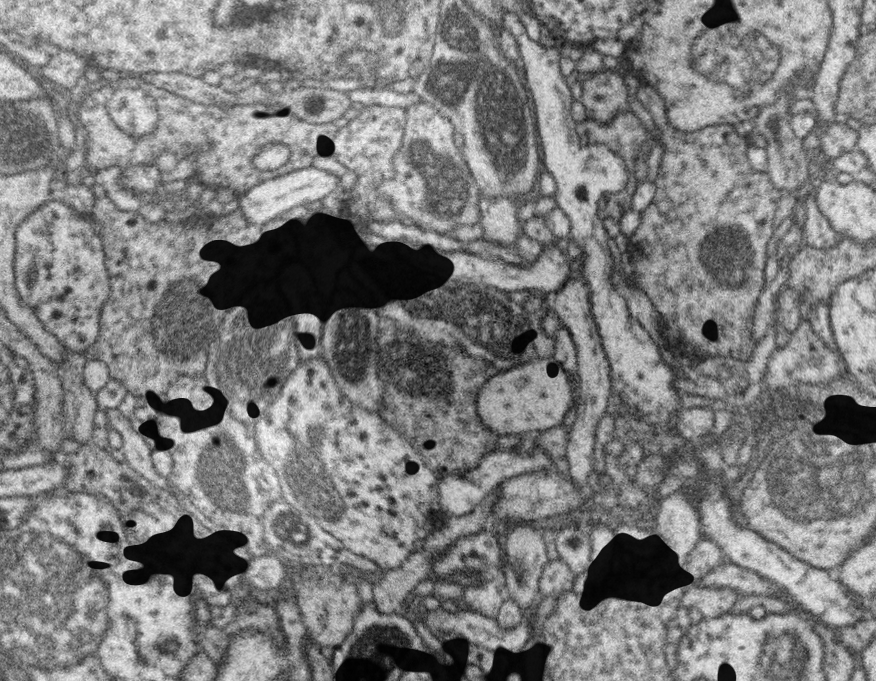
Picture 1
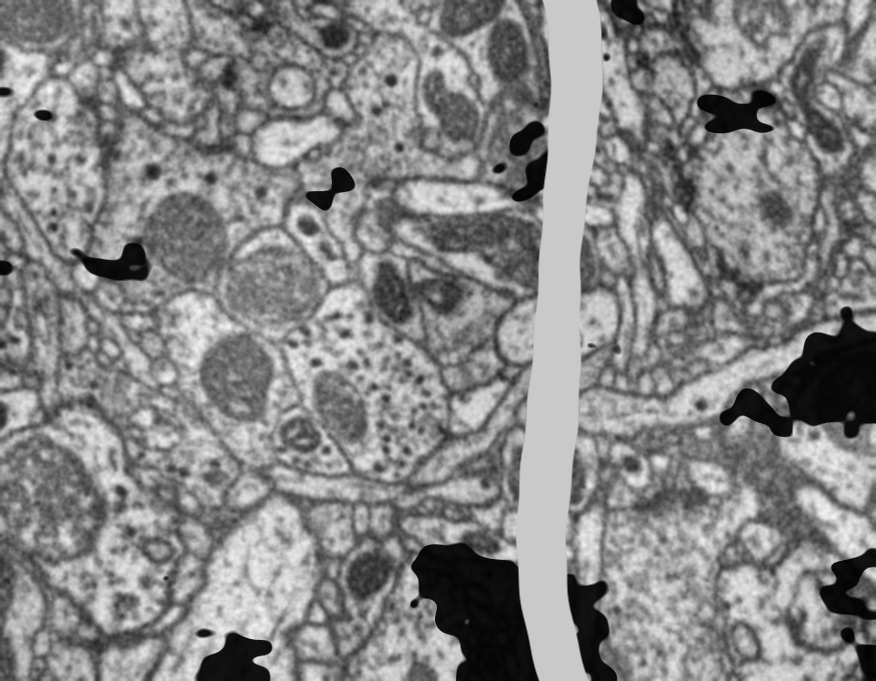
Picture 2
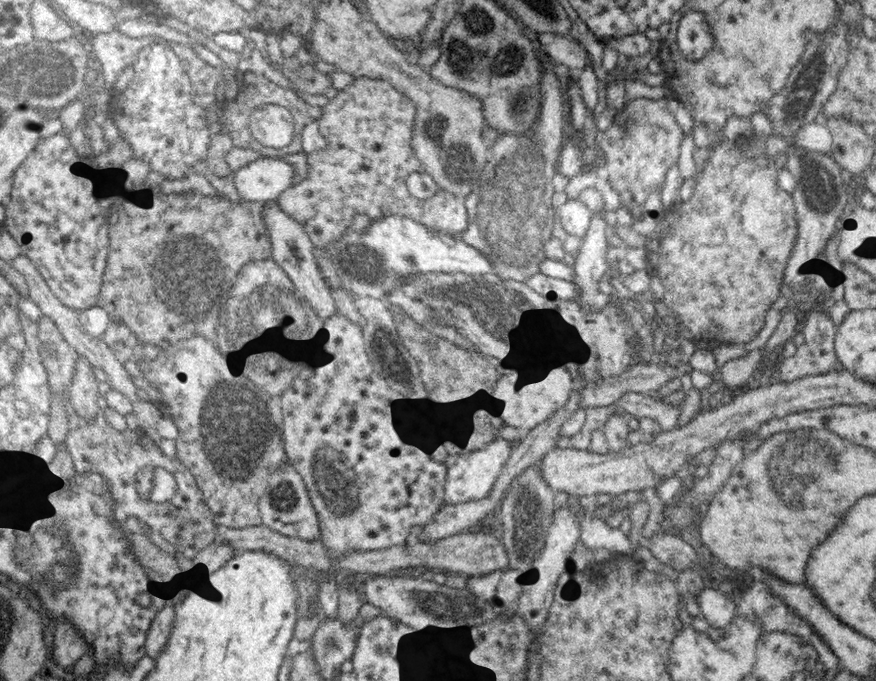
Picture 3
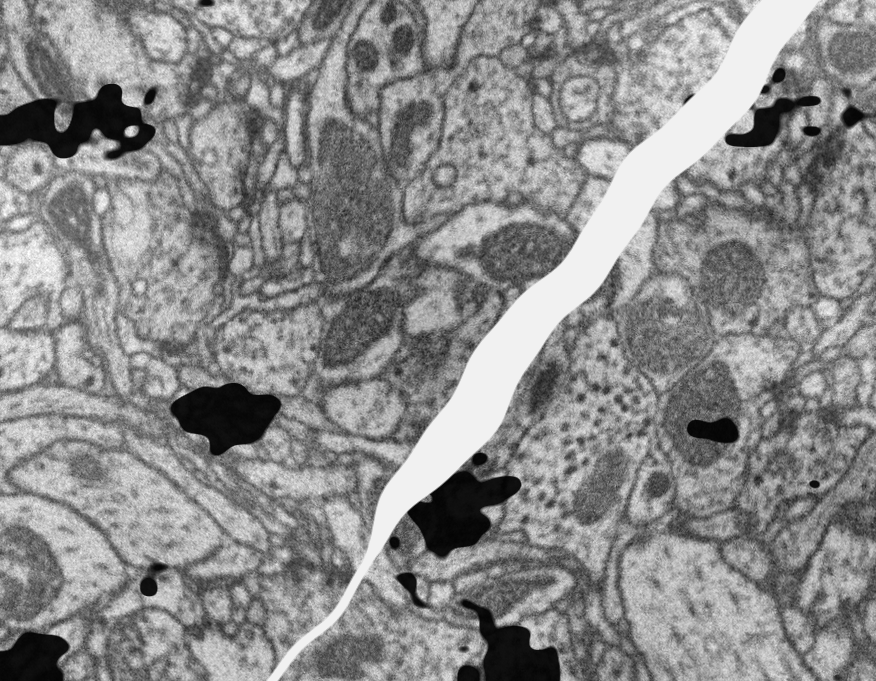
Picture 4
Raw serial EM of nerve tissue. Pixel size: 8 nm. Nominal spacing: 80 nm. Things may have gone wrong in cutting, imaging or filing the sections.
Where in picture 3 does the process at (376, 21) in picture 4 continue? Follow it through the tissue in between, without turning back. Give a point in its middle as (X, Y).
(485, 53)

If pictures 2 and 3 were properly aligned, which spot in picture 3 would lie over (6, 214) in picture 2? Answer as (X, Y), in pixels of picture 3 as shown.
(11, 263)

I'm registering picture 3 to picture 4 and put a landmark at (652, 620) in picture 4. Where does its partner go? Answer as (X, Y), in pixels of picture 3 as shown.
(277, 625)

